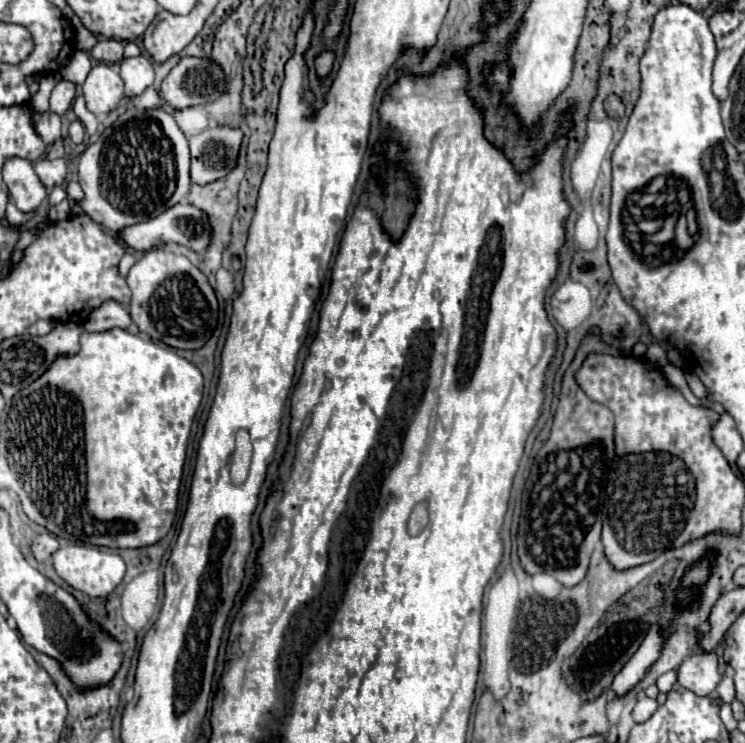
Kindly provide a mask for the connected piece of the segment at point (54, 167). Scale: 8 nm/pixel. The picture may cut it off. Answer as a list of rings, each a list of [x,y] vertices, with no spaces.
[[[38,159],[34,163],[34,173],[40,177],[40,181],[46,185],[46,189],[50,191],[52,187],[64,183],[66,179],[66,161],[64,159],[54,159],[54,161],[48,161],[48,159]]]

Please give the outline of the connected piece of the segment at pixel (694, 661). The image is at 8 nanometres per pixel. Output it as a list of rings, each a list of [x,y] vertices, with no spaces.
[[[700,653],[684,659],[680,663],[678,671],[678,685],[704,697],[714,693],[716,685],[720,683],[720,671],[718,671],[718,653]]]

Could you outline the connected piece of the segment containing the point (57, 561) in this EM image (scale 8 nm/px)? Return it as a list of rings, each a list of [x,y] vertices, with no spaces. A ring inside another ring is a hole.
[[[64,545],[52,555],[52,563],[56,573],[74,589],[84,591],[90,597],[106,597],[110,595],[120,581],[124,579],[126,565],[120,555],[116,553],[104,553],[98,547],[92,545]]]

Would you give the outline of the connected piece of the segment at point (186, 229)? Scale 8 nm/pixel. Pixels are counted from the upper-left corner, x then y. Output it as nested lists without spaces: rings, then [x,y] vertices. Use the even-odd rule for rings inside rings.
[[[178,203],[172,209],[164,211],[162,215],[146,221],[146,223],[126,227],[124,231],[120,231],[120,237],[124,239],[124,243],[128,247],[136,249],[138,253],[150,251],[164,243],[178,243],[192,251],[204,251],[210,245],[210,233],[212,233],[212,229],[210,229],[210,221],[208,221],[206,213],[202,213],[198,207],[194,207],[190,203]]]

